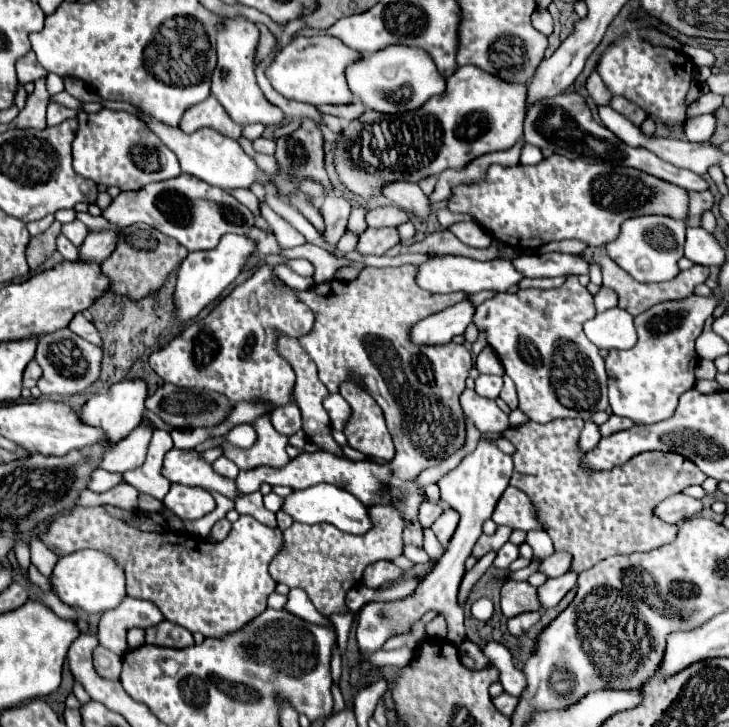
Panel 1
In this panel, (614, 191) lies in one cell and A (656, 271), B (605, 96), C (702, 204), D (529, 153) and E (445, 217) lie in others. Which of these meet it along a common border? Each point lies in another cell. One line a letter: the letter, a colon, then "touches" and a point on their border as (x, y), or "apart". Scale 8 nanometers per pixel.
A: touches (645, 215)
B: apart
C: touches (688, 207)
D: touches (531, 164)
E: touches (460, 212)

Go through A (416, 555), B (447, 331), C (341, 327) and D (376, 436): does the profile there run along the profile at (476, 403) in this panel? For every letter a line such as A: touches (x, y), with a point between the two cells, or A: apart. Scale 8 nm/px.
A: apart
B: apart
C: touches (460, 404)
D: apart

